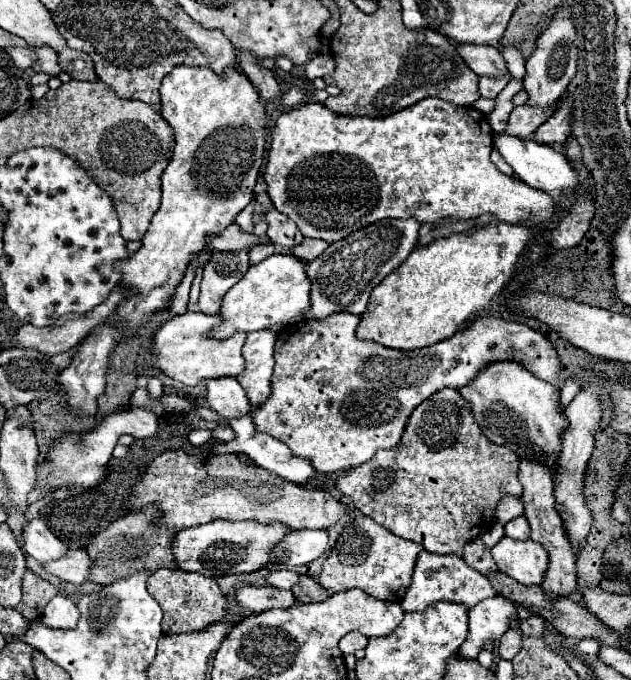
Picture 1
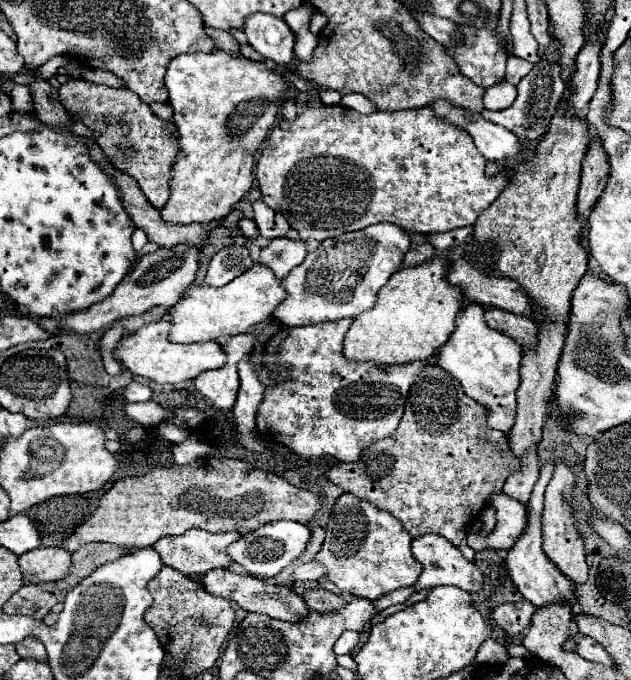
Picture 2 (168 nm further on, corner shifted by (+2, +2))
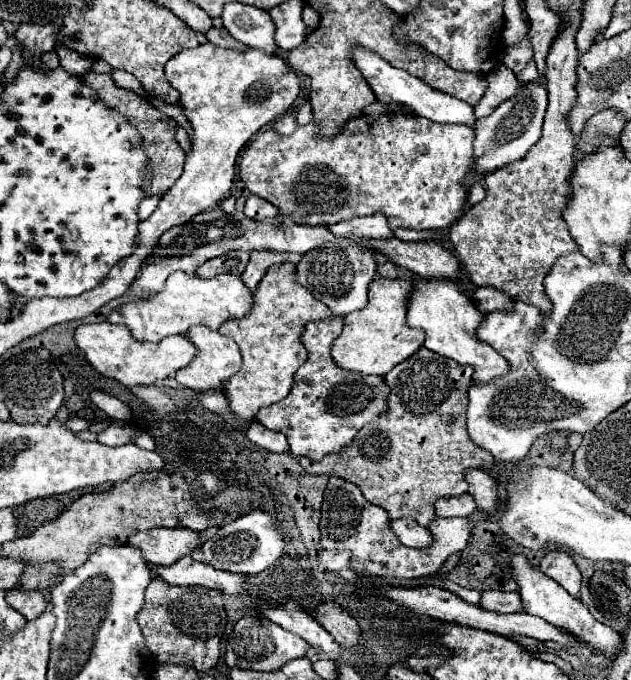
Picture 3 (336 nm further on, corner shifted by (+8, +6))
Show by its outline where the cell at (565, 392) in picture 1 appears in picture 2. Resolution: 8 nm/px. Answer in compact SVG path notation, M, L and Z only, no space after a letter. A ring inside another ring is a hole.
M547 461L541 467L539 481L535 483L535 489L531 493L531 501L529 501L529 507L531 507L529 509L529 527L525 529L525 533L517 539L517 543L505 555L505 567L507 567L507 573L509 573L511 581L513 581L513 585L535 607L543 607L543 605L549 605L549 603L555 603L555 601L563 601L563 599L567 599L567 601L575 599L573 583L559 571L559 567L547 557L547 553L543 553L541 511L543 511L543 493L545 493L545 487L547 487L551 475L553 475L553 461Z

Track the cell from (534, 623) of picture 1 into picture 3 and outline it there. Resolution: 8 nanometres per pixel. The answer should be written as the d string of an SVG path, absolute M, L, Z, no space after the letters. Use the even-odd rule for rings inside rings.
M483 591L479 605L495 613L517 613L523 609L519 593L503 593L503 591Z

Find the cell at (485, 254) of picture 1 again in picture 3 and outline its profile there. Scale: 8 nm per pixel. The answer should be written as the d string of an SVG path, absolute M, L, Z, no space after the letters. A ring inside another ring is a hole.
M373 279L369 285L369 303L365 309L361 311L353 311L349 315L345 315L343 319L343 333L333 341L331 345L331 357L333 361L347 371L357 371L363 375L377 375L377 377L385 377L397 363L405 361L407 357L411 357L415 351L419 351L419 347L423 345L425 333L423 329L413 329L405 323L405 309L407 309L407 299L409 299L409 291L411 291L411 279Z

